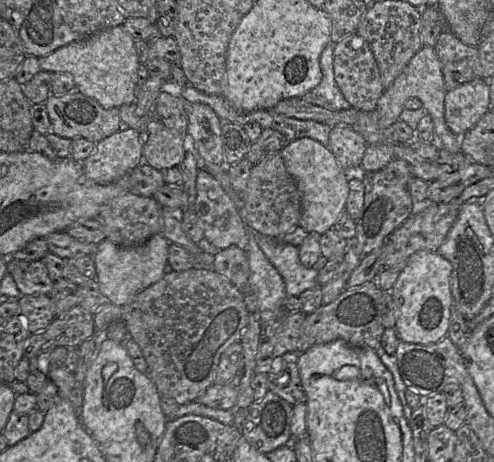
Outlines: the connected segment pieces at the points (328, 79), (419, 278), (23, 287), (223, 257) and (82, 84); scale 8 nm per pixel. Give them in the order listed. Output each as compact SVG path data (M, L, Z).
M329 42L320 55L320 67L322 71L321 82L310 92L323 97L330 107L336 110L347 110L352 108L351 104L341 93L333 70L333 50L335 43Z
M438 252L412 254L390 290L395 307L395 330L406 343L434 344L448 336L451 316L451 263Z
M11 259L6 263L7 272L13 277L22 295L48 295L54 282L47 268L40 261L22 261Z
M236 245L220 249L214 257L212 269L227 277L240 290L248 285L250 269L247 253Z
M122 25L115 26L100 30L87 38L60 47L52 53L38 58L38 62L41 70L70 74L75 83L76 90L96 100L103 108L119 108L123 104L135 103L138 93L138 87L135 85L135 76L140 61L134 42Z

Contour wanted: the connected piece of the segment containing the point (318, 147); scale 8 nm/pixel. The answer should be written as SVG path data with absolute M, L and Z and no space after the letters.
M303 137L290 141L280 151L288 173L295 179L301 197L299 225L308 233L319 235L331 229L345 210L349 194L348 181L351 173L346 172L333 153L317 140Z

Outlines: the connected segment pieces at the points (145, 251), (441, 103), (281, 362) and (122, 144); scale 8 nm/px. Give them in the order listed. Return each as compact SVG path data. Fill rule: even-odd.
M161 233L154 234L137 246L119 246L109 240L100 242L94 254L94 262L95 279L101 293L116 306L122 307L132 302L138 294L165 275L169 245L170 242Z
M423 45L379 98L376 110L380 128L387 129L395 123L405 108L406 100L410 97L416 97L422 102L422 107L431 116L435 134L439 137L443 148L452 153L461 152L464 134L453 133L445 122L446 92L441 63L437 54L433 47Z
M292 351L275 358L268 373L269 390L292 406L307 402L298 369L299 354Z
M128 128L96 143L95 151L83 163L85 178L96 184L117 181L140 165L143 142L141 133Z

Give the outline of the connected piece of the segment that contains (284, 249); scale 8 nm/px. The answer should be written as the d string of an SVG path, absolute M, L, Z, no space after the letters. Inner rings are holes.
M259 232L256 234L256 242L283 278L287 296L298 297L305 290L321 286L317 282L319 270L301 264L297 246Z

